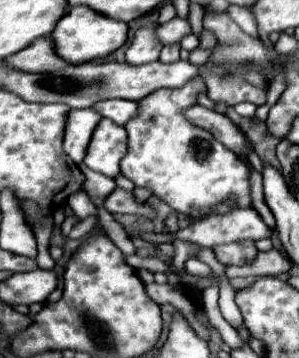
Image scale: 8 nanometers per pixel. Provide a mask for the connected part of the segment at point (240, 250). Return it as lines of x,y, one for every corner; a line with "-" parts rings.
238,241
232,245
218,245
214,247
214,255
224,265
244,265
256,257
258,249
254,247
254,241

